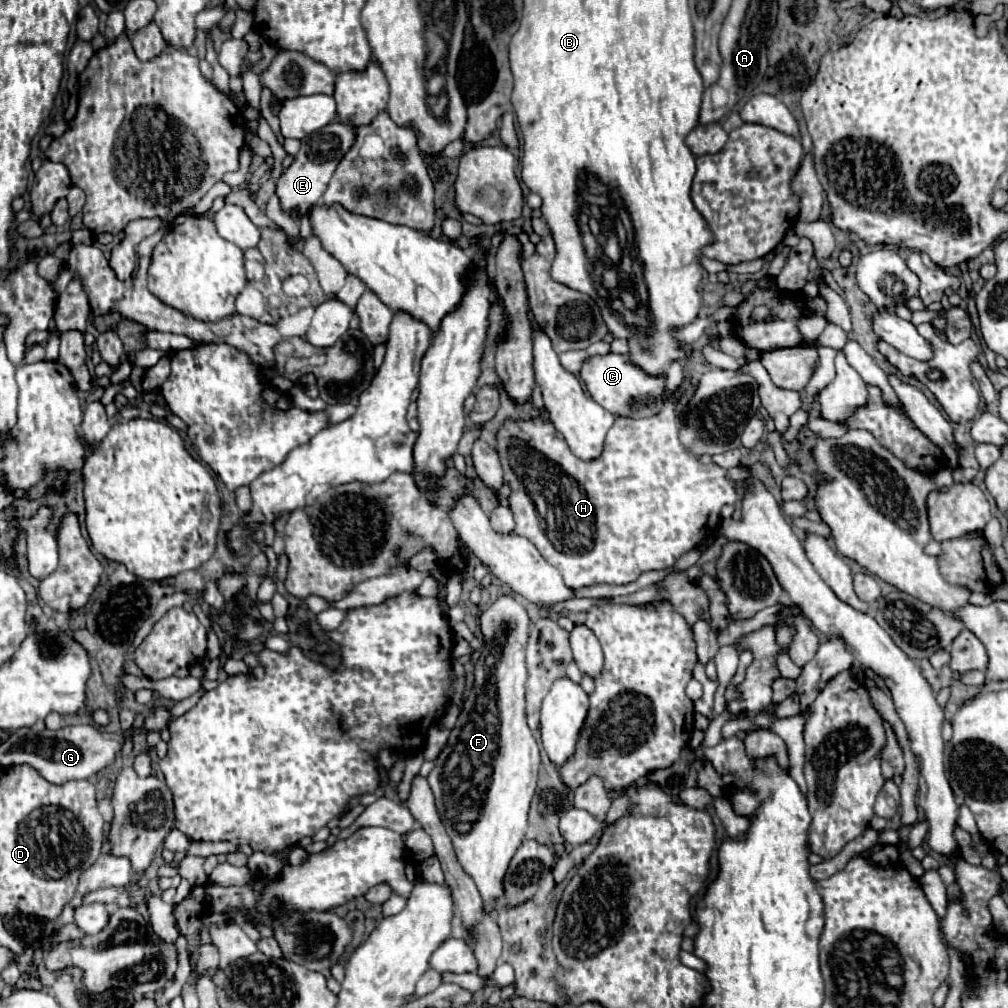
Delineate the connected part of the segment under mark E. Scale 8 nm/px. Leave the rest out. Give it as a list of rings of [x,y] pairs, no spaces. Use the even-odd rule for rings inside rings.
[[[339,121],[329,123],[321,131],[315,131],[313,135],[307,135],[301,141],[301,151],[295,155],[295,161],[277,181],[277,195],[281,199],[281,209],[285,213],[297,209],[299,215],[305,215],[309,207],[317,205],[329,185],[335,167],[339,165],[339,161],[351,149],[353,143],[355,143],[355,127]]]

